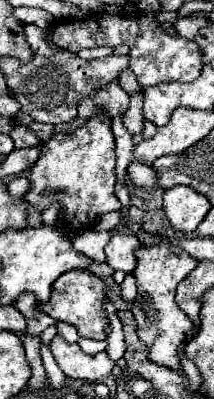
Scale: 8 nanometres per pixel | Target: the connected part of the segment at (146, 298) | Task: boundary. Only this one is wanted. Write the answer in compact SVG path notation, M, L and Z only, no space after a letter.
M159 239L157 243L151 243L151 245L141 243L135 249L135 257L137 257L137 267L133 275L137 279L137 301L133 303L131 311L137 321L139 339L145 341L145 345L149 347L149 357L155 359L155 363L167 365L169 369L179 371L177 349L183 343L187 329L191 329L191 321L175 305L175 291L179 281L183 281L197 267L197 259L191 257L179 245L169 243L167 239Z

